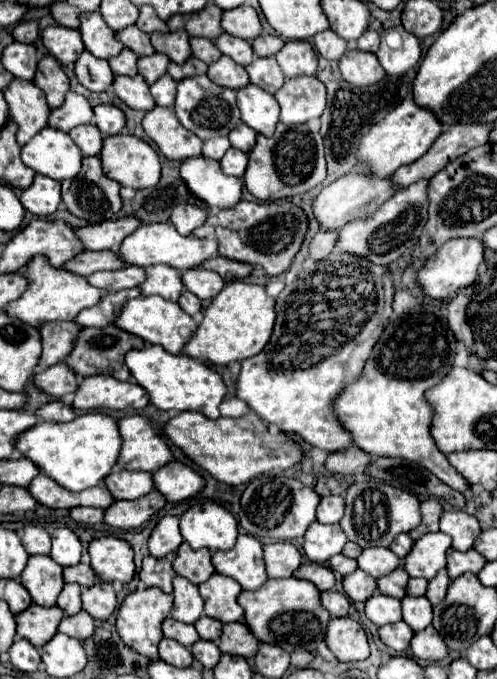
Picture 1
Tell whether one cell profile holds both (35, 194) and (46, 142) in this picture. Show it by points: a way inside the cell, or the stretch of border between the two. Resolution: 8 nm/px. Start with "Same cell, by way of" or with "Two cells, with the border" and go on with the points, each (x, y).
Two cells, with the border (36, 174), (43, 174), (43, 176), (48, 176), (49, 178), (53, 178), (53, 180), (59, 181), (61, 183)

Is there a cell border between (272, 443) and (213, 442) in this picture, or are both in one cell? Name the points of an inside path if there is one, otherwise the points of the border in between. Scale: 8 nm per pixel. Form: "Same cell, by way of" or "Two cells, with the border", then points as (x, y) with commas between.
Same cell, by way of (217, 445)

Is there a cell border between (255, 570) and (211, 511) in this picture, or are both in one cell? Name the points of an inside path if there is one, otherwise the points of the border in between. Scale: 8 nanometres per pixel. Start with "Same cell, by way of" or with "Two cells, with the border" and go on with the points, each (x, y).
Two cells, with the border (212, 553), (218, 551), (227, 551), (231, 550), (231, 548), (234, 548), (239, 535)

